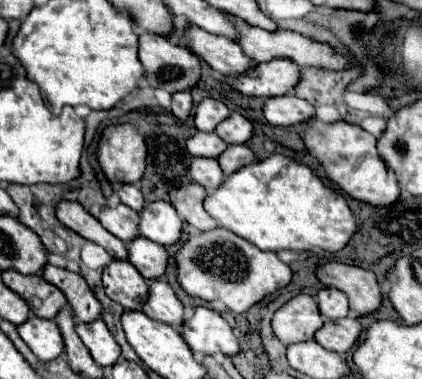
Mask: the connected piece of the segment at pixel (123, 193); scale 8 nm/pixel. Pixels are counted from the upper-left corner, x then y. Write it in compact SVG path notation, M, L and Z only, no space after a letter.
M114 184L114 192L118 192L118 196L122 198L122 204L130 206L132 210L140 212L144 208L144 198L142 198L142 192L138 186L134 184Z

